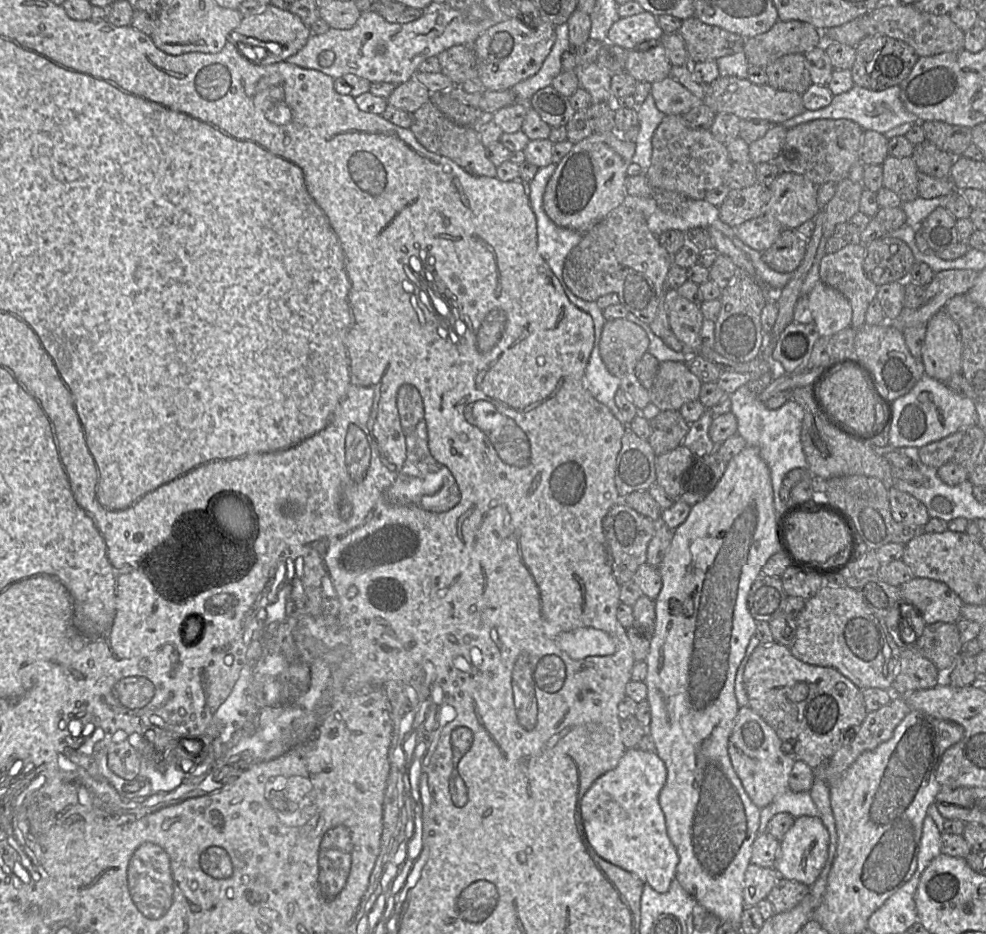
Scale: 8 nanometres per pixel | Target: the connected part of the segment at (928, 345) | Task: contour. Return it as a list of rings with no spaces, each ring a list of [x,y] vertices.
[[[944,308],[926,324],[922,362],[926,375],[942,382],[962,372],[960,328]]]

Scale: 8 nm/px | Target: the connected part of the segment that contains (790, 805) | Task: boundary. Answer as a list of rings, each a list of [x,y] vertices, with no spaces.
[[[786,790],[773,802],[760,809],[758,835],[766,832],[769,820],[778,813],[788,813],[794,818],[801,816],[819,817],[819,812],[809,792]]]

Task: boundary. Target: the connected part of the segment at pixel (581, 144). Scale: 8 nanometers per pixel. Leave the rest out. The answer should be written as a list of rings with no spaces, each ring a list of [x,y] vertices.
[[[617,132],[596,133],[573,144],[569,153],[557,164],[544,193],[543,208],[558,226],[585,234],[602,221],[613,209],[621,205],[627,196],[625,180],[635,153],[635,143],[624,141]]]

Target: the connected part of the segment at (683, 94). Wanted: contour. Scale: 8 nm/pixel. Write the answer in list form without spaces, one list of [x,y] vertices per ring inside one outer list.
[[[671,76],[652,83],[651,94],[665,115],[682,115],[698,102],[690,90]]]

